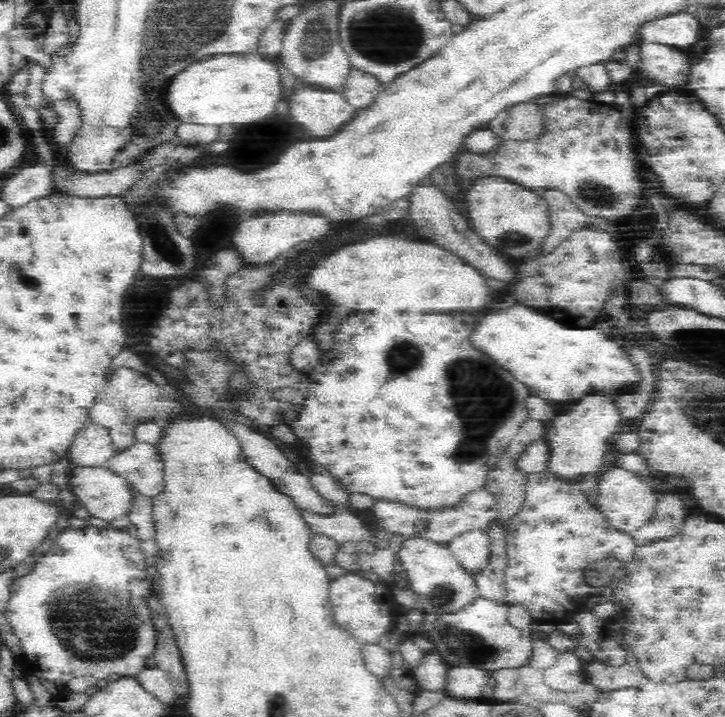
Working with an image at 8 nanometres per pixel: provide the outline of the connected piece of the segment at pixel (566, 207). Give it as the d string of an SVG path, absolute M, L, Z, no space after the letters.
M544 187L539 190L548 203L551 229L549 237L542 244L543 252L552 253L567 238L572 229L586 224L609 230L610 227L600 218L586 217L572 199L560 188Z

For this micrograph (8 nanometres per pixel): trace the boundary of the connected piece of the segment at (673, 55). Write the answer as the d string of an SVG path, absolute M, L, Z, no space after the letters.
M642 44L640 46L640 62L635 62L635 64L642 64L642 68L637 68L639 82L640 78L644 78L640 74L646 74L646 78L644 78L646 84L650 84L650 80L652 80L654 84L664 86L668 90L682 90L688 84L690 63L687 55L682 50L673 47L670 50L670 46L664 45L654 46L654 44Z

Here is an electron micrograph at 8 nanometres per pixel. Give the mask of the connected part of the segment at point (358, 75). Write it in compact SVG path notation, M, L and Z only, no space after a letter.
M352 69L342 95L350 106L359 111L366 110L376 102L383 88L379 82L375 81L375 78Z

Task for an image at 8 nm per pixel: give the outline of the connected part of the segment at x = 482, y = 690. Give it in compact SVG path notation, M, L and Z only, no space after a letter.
M474 666L449 667L445 697L458 701L484 700L487 699L490 683L490 672L483 672Z

